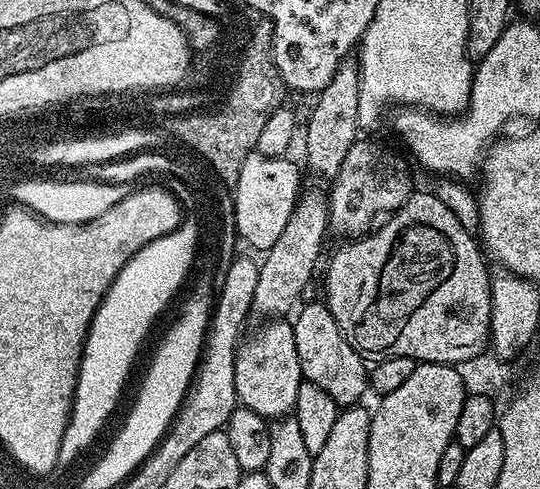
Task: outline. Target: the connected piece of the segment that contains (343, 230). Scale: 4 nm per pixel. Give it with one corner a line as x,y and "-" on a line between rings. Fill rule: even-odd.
364,138
353,142
332,186
329,192
330,229
351,238
369,233
379,219
398,210
413,192
406,162
387,147

